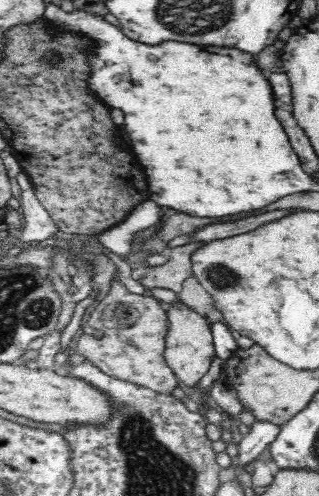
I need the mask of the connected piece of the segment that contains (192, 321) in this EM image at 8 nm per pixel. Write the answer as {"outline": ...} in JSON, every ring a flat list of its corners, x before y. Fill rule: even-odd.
{"outline":[[181,301,174,305,168,305,167,309,169,331,165,337,164,358,181,386,186,390,191,390,197,387,201,378,210,371,210,365,215,355,211,330,209,330,208,321,204,317,197,315]]}

